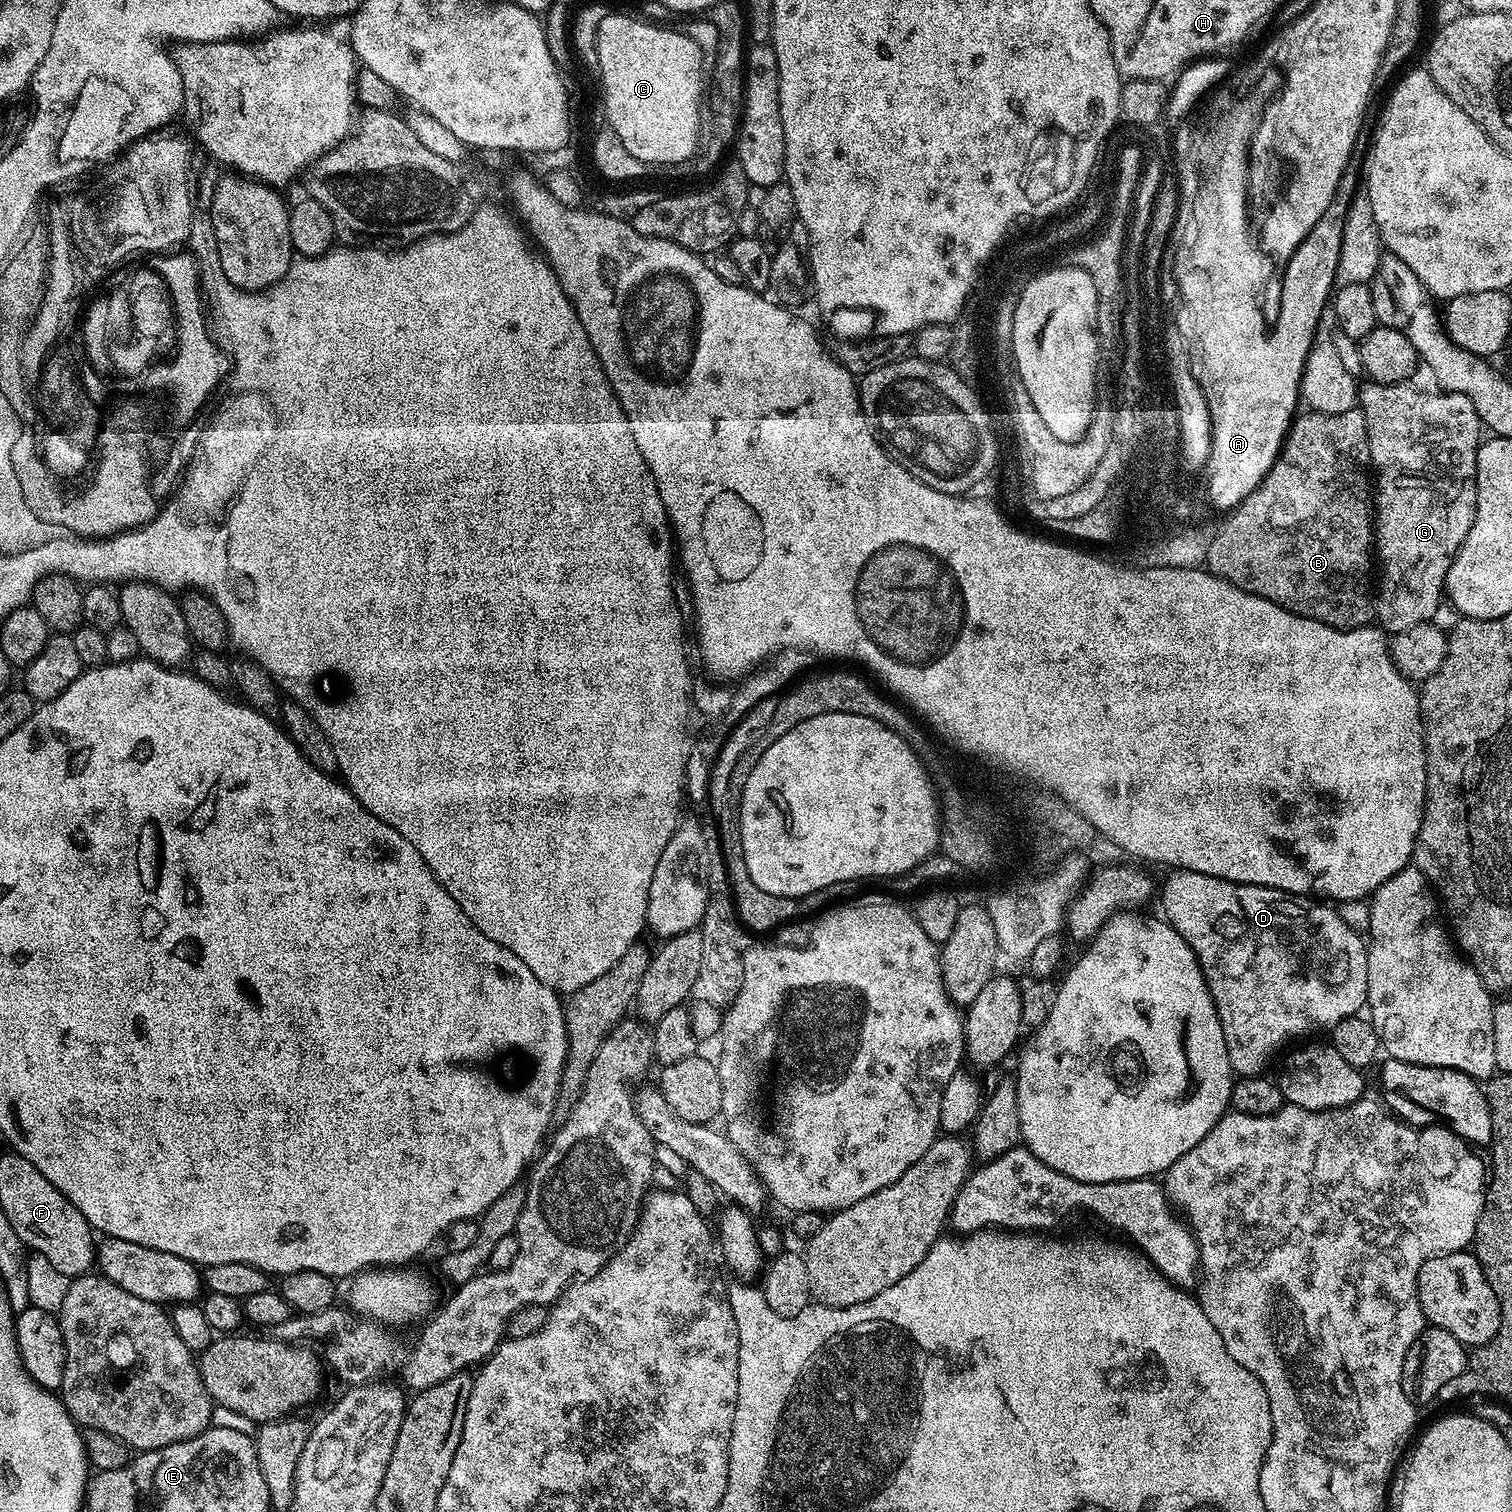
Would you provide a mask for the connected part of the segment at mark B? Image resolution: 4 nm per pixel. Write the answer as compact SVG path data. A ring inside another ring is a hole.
M1359 407L1346 410L1342 414L1322 414L1321 412L1305 411L1305 416L1297 415L1293 419L1284 446L1280 450L1272 469L1256 489L1227 513L1228 516L1218 524L1213 542L1210 544L1207 571L1213 576L1221 576L1226 582L1238 586L1243 592L1254 594L1258 598L1266 598L1302 618L1310 618L1314 622L1322 622L1331 628L1347 630L1371 625L1374 620L1374 600L1368 596L1368 575L1374 572L1374 508L1370 503L1370 476L1364 473L1364 467L1369 467L1368 435L1364 425L1364 416Z

